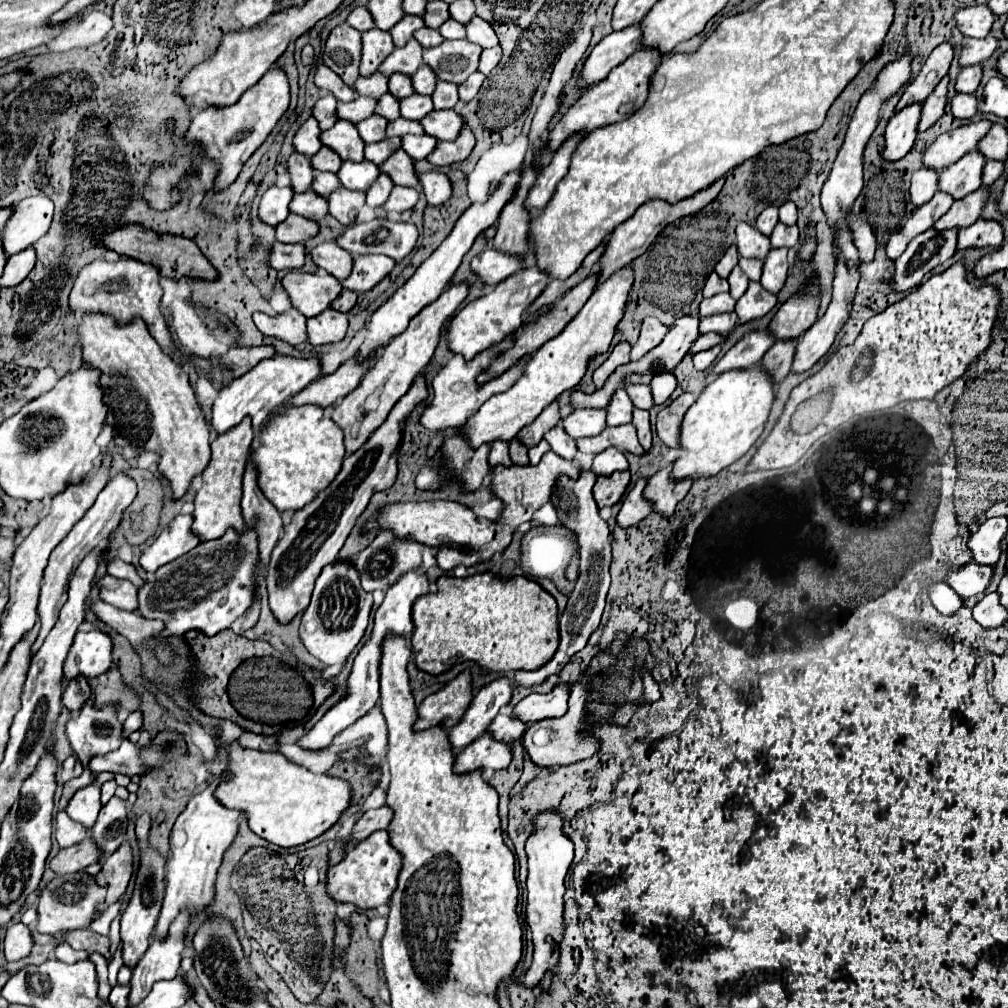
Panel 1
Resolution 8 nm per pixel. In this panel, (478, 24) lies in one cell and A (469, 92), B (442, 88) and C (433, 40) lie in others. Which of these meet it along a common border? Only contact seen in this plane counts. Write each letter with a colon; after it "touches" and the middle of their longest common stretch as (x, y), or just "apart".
A: apart
B: apart
C: apart

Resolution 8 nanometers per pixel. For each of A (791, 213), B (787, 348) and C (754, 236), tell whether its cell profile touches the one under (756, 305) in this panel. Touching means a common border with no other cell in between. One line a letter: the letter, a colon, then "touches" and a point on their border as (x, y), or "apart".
A: apart
B: apart
C: apart

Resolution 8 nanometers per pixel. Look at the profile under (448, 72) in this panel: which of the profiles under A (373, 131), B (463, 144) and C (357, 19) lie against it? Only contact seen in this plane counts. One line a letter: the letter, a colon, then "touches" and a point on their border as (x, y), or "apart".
A: apart
B: apart
C: apart

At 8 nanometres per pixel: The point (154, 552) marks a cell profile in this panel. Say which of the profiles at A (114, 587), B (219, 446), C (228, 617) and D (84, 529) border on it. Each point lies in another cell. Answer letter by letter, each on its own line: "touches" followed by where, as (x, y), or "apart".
A: apart
B: touches (193, 530)
C: touches (178, 557)
D: apart

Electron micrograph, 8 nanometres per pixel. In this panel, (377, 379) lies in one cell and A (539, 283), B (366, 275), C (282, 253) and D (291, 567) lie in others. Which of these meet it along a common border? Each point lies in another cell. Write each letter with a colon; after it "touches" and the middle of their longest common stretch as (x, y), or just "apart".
A: touches (452, 315)
B: apart
C: apart
D: touches (387, 414)

